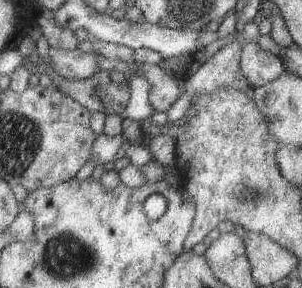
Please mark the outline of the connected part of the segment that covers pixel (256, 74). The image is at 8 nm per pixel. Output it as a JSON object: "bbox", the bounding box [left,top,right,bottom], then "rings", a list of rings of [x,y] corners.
{"bbox":[241,41,284,87],"rings":[[[245,41],[241,52],[241,73],[252,87],[275,81],[284,71],[283,61],[276,54],[260,49],[258,42]]]}

